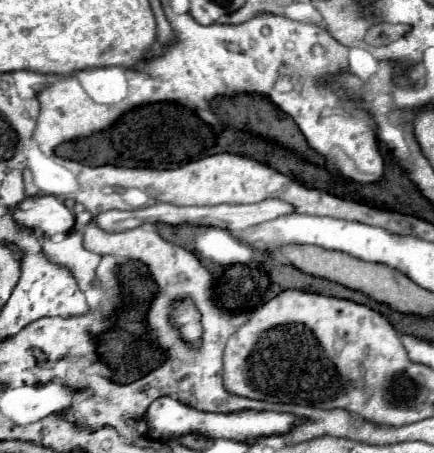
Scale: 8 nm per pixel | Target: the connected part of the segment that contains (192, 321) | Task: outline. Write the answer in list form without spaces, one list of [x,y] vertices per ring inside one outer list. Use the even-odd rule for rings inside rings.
[[[182,299],[172,305],[172,321],[180,325],[182,339],[190,341],[194,347],[200,345],[200,335],[202,335],[200,315],[190,299]]]

